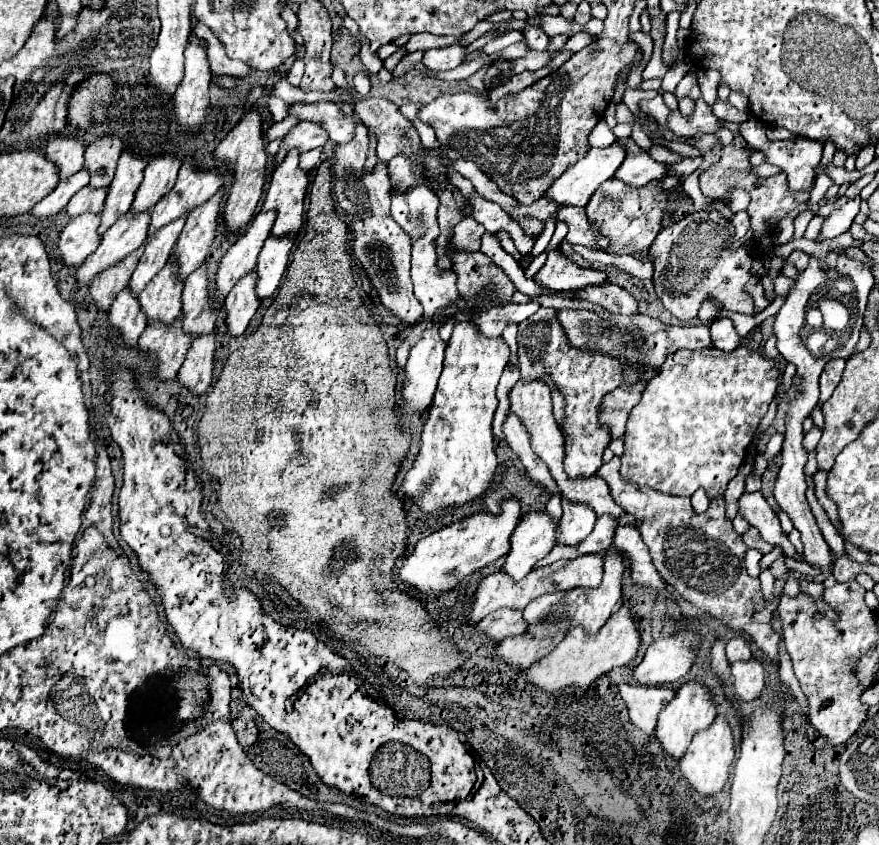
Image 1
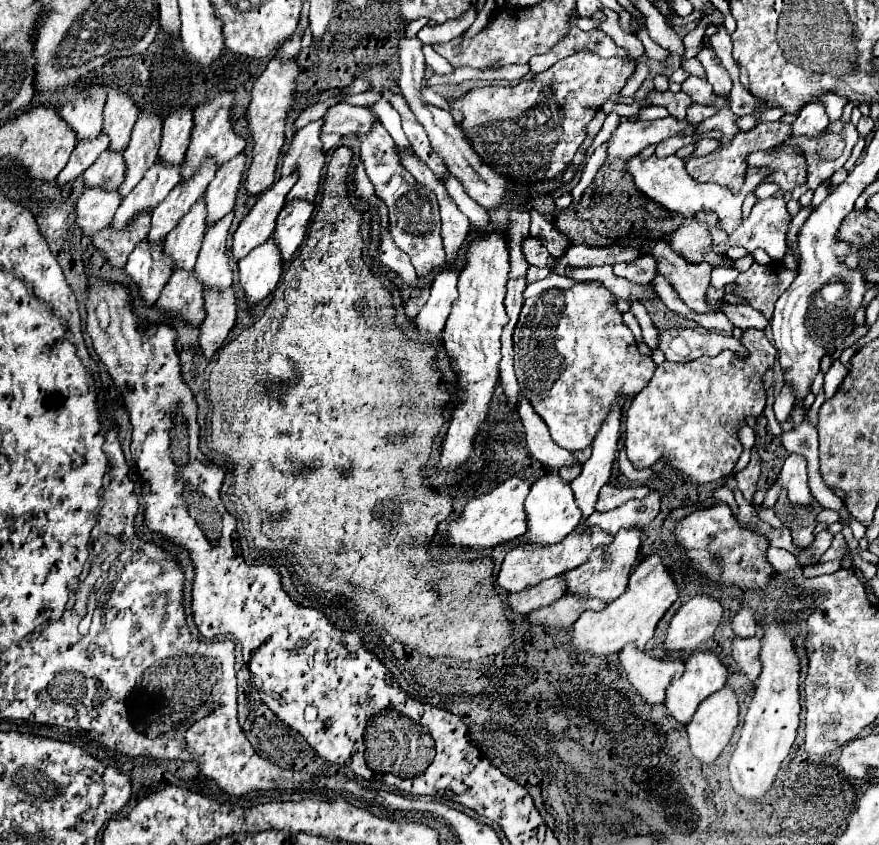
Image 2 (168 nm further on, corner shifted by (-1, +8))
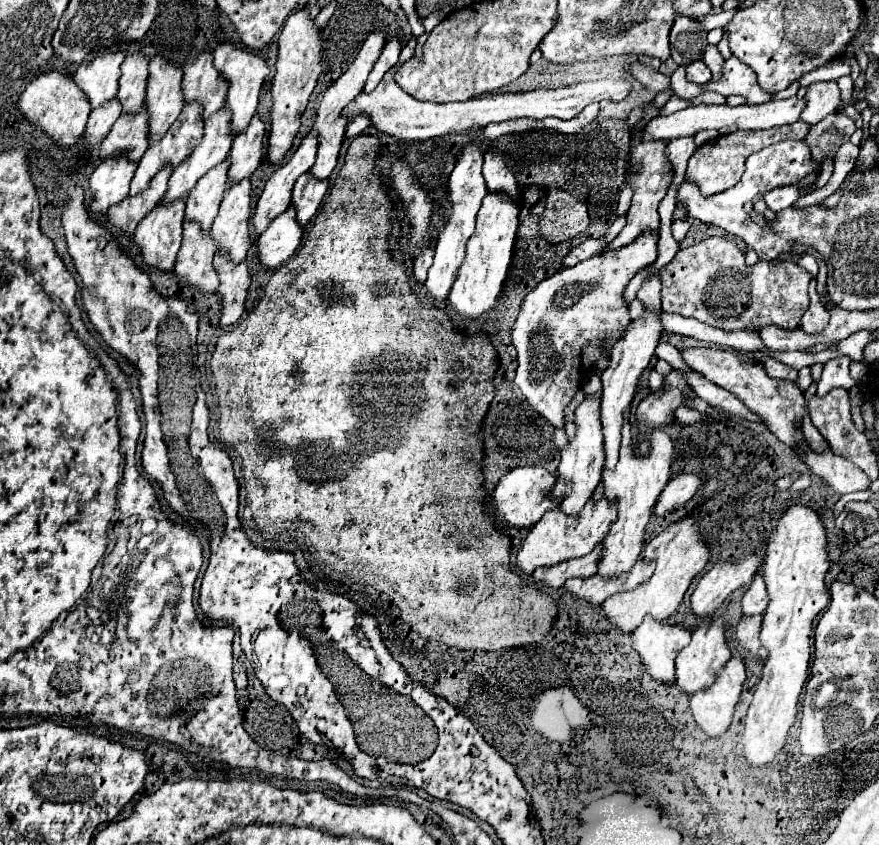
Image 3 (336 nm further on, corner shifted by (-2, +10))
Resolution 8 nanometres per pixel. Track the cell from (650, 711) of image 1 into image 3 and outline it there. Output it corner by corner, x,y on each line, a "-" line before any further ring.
651,617
631,633
633,649
643,661
643,669
663,685
673,685
675,681
675,657
689,645
691,633
677,625
657,623

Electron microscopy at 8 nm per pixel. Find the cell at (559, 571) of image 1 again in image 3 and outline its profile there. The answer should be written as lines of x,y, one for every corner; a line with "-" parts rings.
603,497
597,505
593,501
587,501
583,511
573,517
565,517
563,513
559,513
557,507
549,509
541,517
541,521
531,527
521,549
517,551
517,561
515,561
517,567
523,573
531,575
537,567
551,567
561,561
583,557
583,555
591,553
597,547
597,543
603,541
603,537
609,533
609,525
611,525
611,521
615,521
615,515
617,515
615,505
611,505
607,501
607,497

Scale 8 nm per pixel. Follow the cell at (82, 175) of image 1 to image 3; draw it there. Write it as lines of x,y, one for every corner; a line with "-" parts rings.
111,99
105,107
91,111
85,127
85,141
93,147
103,143
103,139
111,131
111,125
119,119
119,115
121,115
121,103
117,99

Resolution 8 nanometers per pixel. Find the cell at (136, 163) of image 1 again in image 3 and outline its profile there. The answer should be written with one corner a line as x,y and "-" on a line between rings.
153,57
149,63
149,79
145,93
145,109
149,115
147,143
155,145
163,133
173,125
183,109
181,95
183,71
167,63
163,57

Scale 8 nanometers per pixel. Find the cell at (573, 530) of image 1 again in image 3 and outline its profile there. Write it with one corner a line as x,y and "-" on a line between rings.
653,273
643,287
639,289
637,297
649,307
649,313
643,319
635,319
629,329
625,331
623,339
619,339
611,351
611,365
601,373
601,381
603,381
603,395
601,395
601,425
603,425
603,437
605,437
605,469
613,469
617,465
619,459
619,447
621,447
621,429
625,423
625,411
629,409
635,389
637,389
637,381
643,375
643,371
649,367
649,361
655,353
655,347
659,343
659,335
663,333
663,325
657,317
659,311
659,293
661,293
661,285
659,285
659,273

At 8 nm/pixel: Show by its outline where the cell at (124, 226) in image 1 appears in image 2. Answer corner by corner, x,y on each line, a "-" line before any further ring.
156,159
154,165
144,173
142,181
122,199
112,225
114,227
124,227
138,211
144,211
146,207
154,209
166,195
168,191
180,181
184,163
180,161
178,165
164,163
162,159

